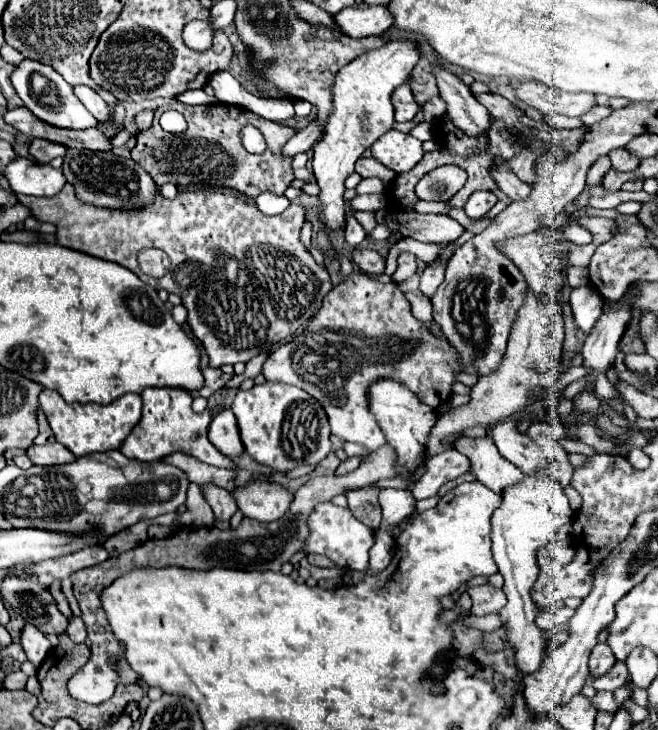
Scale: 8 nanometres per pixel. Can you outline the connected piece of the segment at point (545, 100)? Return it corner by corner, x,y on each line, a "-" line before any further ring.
527,80
515,88
515,96
527,106
535,108
543,116
563,114
567,118
579,118
595,106
595,96
585,92
565,92
543,82

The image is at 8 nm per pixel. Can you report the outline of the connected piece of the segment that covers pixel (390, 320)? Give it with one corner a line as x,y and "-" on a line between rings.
353,272
341,284
337,284
325,296
321,310
311,320
311,328
305,328
291,342
281,344
263,364
263,376
267,380
293,384
319,400
319,404
325,408
329,416
333,436
345,442
363,444
369,450
377,450
385,444
385,436
375,416
371,416
365,398
375,380
395,380
407,386
423,404
437,410
451,398
451,388
457,382
455,374
459,372
461,364
455,348
449,344
447,338
435,336
427,324
419,322
411,314
411,306
399,290
399,286
395,282
383,284
363,272

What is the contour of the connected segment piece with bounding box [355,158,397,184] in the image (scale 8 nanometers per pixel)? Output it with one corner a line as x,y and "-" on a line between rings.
359,158
357,164
355,164
355,172
361,176
361,178
371,178
371,176
377,176
381,178
383,182
391,182
397,174
391,172
389,168
385,168
381,162
377,162
375,158

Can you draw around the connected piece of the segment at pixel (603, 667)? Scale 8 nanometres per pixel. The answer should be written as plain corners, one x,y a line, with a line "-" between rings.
601,642
593,648
591,656
589,656
589,670
591,676
601,676
605,672
609,672
609,668
615,664
615,656
611,652
611,648
607,646
607,642

